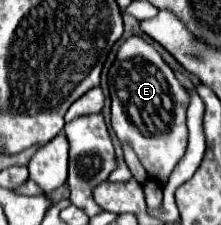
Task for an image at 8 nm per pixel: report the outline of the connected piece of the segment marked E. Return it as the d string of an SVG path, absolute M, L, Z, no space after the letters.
M130 37L120 45L116 61L108 71L108 87L112 97L112 129L116 137L120 143L132 147L154 181L166 183L188 145L188 89L176 79L160 53L140 37Z

